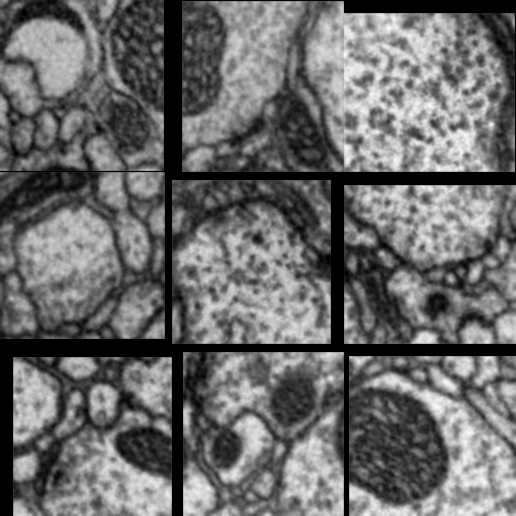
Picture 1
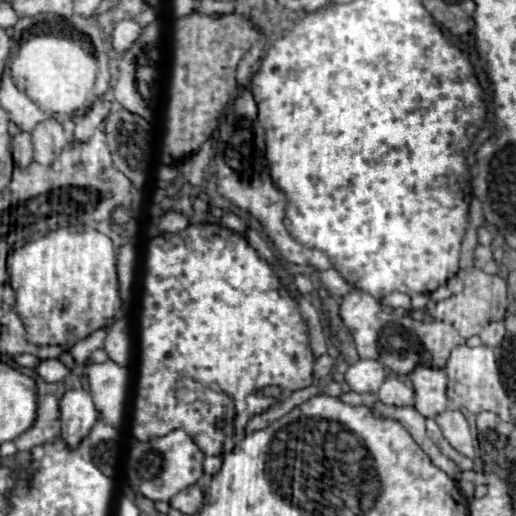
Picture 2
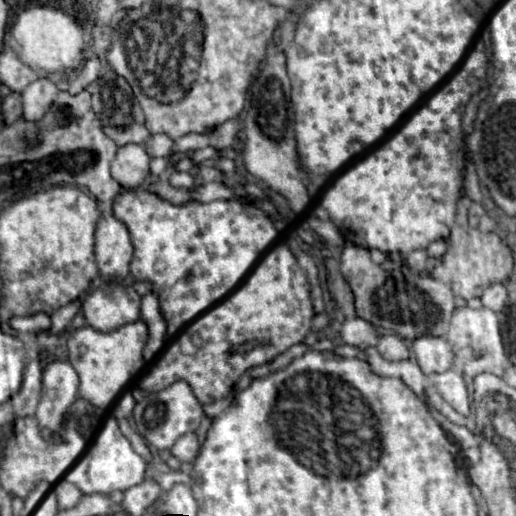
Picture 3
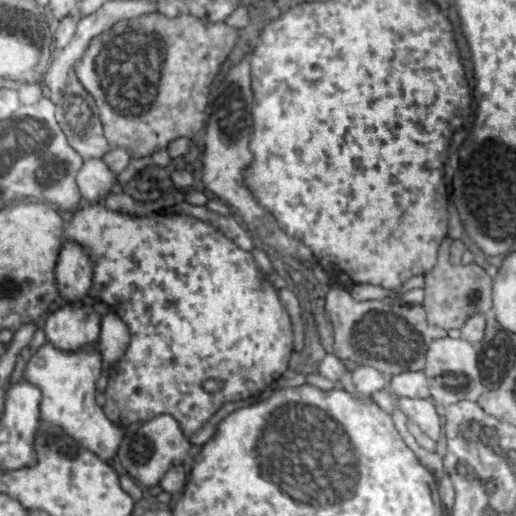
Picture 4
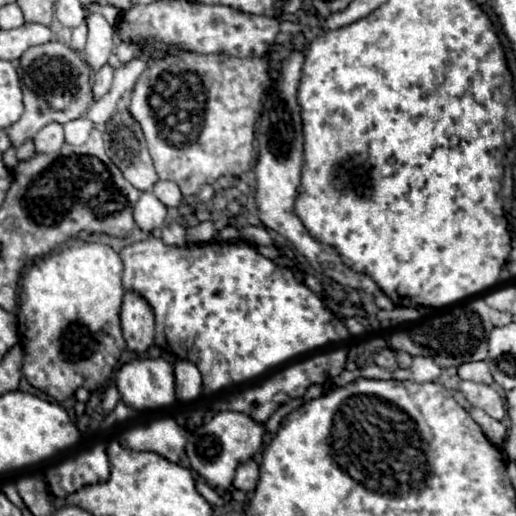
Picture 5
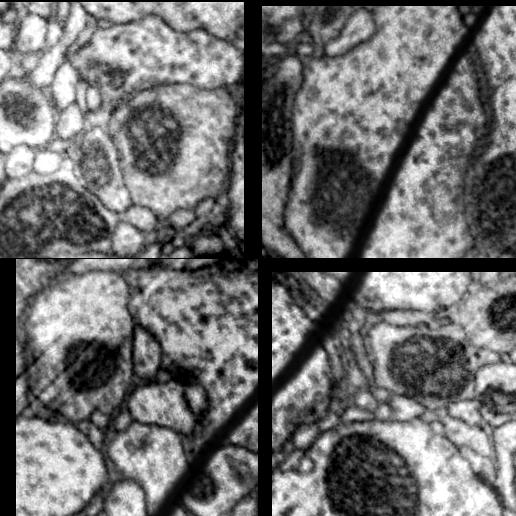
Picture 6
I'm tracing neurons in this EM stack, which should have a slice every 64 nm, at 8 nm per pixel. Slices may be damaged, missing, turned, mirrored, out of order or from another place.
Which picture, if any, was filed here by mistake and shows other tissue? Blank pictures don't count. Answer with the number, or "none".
none

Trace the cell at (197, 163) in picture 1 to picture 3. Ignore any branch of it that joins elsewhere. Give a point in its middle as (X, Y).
(160, 146)

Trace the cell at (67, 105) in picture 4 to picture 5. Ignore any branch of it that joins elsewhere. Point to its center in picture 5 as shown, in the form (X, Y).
(125, 140)

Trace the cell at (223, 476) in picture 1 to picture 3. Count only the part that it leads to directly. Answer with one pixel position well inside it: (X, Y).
(163, 418)

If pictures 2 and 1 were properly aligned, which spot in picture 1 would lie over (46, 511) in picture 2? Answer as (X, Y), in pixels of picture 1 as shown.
(83, 506)

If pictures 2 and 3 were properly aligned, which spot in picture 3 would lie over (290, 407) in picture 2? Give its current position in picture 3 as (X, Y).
(290, 361)

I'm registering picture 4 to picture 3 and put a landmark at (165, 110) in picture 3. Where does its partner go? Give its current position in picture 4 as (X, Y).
(128, 127)

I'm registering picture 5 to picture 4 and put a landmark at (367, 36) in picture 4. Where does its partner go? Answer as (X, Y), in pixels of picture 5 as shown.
(408, 50)

